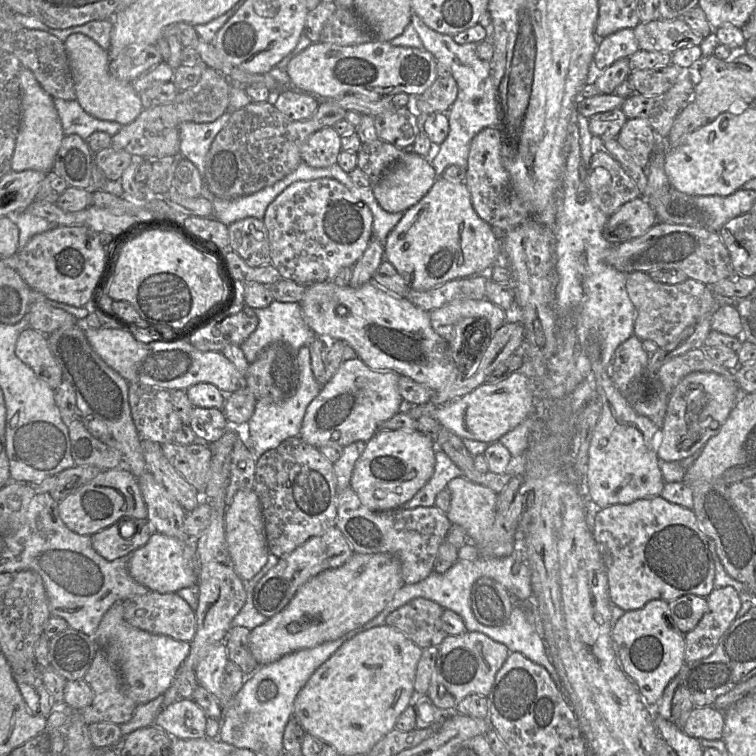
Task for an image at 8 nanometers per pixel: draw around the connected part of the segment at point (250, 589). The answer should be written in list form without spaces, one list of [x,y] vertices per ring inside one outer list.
[[[270,554],[266,565],[248,582],[245,582],[246,601],[239,613],[233,618],[231,627],[243,626],[250,631],[264,624],[269,618],[262,615],[254,606],[254,590],[259,581],[278,563],[280,558]]]

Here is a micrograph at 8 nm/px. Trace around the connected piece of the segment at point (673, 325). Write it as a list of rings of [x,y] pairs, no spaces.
[[[637,271],[627,274],[626,289],[637,311],[634,334],[641,341],[652,340],[659,348],[675,341],[686,328],[715,307],[710,286],[691,278],[678,284],[666,284],[654,281],[646,272]]]

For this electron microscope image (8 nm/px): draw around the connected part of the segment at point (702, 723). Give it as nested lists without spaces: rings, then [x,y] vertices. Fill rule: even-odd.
[[[712,706],[694,707],[688,715],[682,730],[697,739],[722,739],[725,711]]]

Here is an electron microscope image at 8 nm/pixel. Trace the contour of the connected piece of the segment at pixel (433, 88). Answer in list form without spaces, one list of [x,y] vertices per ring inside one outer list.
[[[437,78],[433,84],[418,96],[411,96],[411,104],[419,116],[435,112],[446,113],[456,100],[458,86],[454,78]]]

